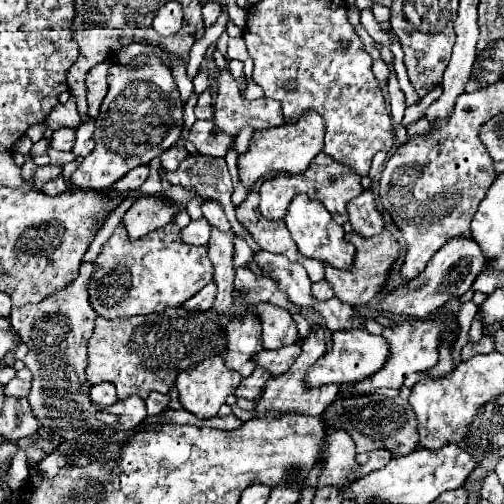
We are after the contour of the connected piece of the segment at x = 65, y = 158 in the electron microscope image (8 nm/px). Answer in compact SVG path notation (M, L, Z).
M49 148L47 154L50 157L50 164L51 165L59 165L63 166L66 163L70 163L76 159L76 156L72 152L60 152Z

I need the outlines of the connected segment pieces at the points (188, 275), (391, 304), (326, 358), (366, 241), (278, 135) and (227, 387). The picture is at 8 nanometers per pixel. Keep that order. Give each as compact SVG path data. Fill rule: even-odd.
M173 223L135 243L125 241L125 231L119 225L103 245L95 265L97 271L89 285L89 299L93 309L105 319L163 313L169 307L183 305L213 279L207 247L183 243L179 239L179 227Z
M459 237L459 239L449 239L433 257L431 263L427 263L425 271L421 275L417 275L415 279L399 285L397 289L393 289L381 305L383 311L395 313L395 315L409 315L409 317L427 317L429 313L437 311L443 303L447 303L449 299L457 299L461 297L467 289L471 289L471 283L475 281L475 277L485 269L483 265L483 253L479 243L475 243L475 239L471 237Z
M351 329L351 331L335 331L333 333L333 347L325 353L319 363L315 363L305 377L307 387L319 387L327 383L359 383L371 377L383 363L387 363L387 341L381 335L373 335L367 329Z
M383 231L375 237L361 237L359 233L349 233L347 241L351 241L355 245L355 263L351 265L351 269L347 271L339 271L327 263L325 265L325 281L331 283L331 289L335 291L335 297L339 297L343 303L347 305L365 305L369 299L373 299L385 285L385 277L387 277L387 269L389 265L397 259L399 255L399 243L397 239Z
M307 111L301 115L297 123L287 123L283 127L257 131L251 137L249 149L245 155L239 157L239 177L245 187L251 187L257 179L265 177L269 171L287 171L291 175L303 173L315 155L323 151L323 117L317 111Z
M213 353L203 363L197 363L191 367L191 371L181 371L177 375L177 389L179 389L179 399L183 403L183 409L191 411L199 419L207 419L217 415L219 407L225 403L225 399L235 391L235 387L241 383L241 375L237 371L231 371L225 367L225 355L223 353Z

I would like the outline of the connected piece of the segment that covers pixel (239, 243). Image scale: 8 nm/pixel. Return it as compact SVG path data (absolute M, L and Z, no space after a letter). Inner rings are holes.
M235 235L234 237L235 255L234 255L234 268L237 270L239 267L253 261L253 251L249 248L244 239Z

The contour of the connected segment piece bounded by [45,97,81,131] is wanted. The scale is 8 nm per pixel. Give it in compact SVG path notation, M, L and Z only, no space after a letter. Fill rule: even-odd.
M71 97L71 99L69 99L67 103L63 103L61 107L55 107L55 111L49 113L49 117L47 117L45 123L47 123L47 127L49 127L51 131L63 129L63 127L71 127L71 129L79 127L81 117L79 117L79 113L77 113L77 109L75 109L75 99Z

